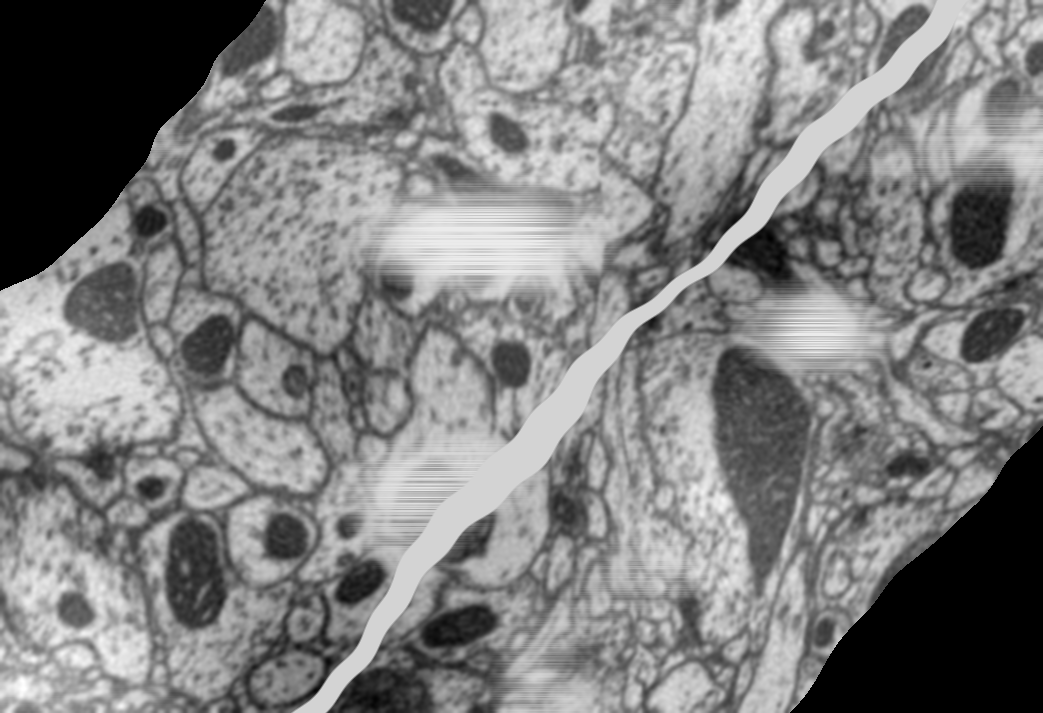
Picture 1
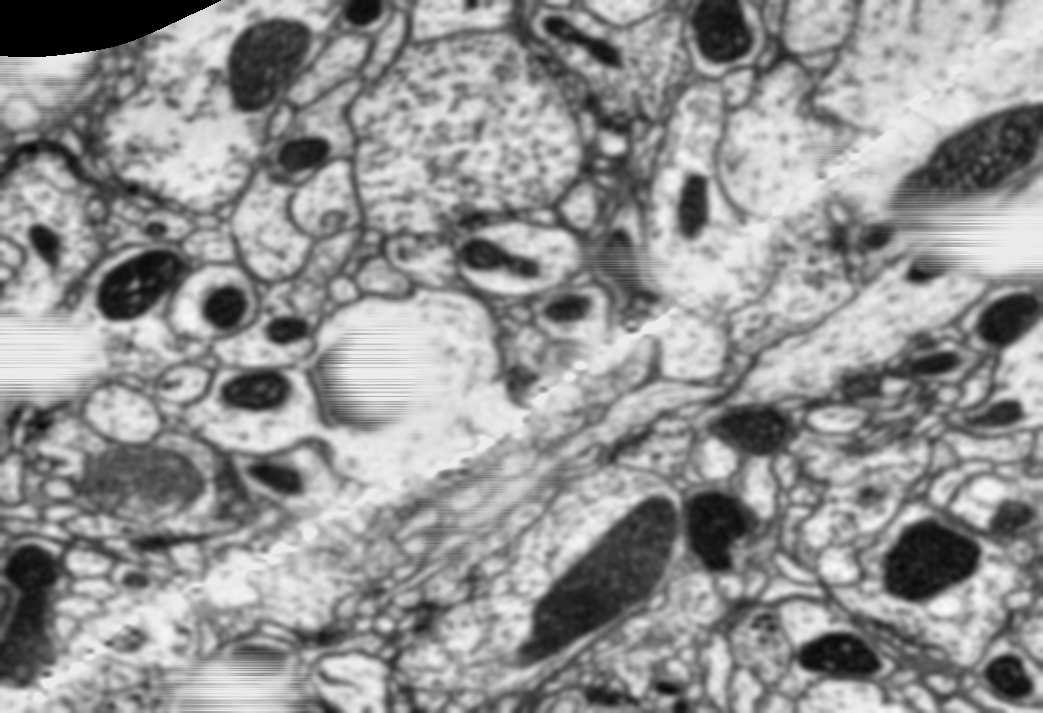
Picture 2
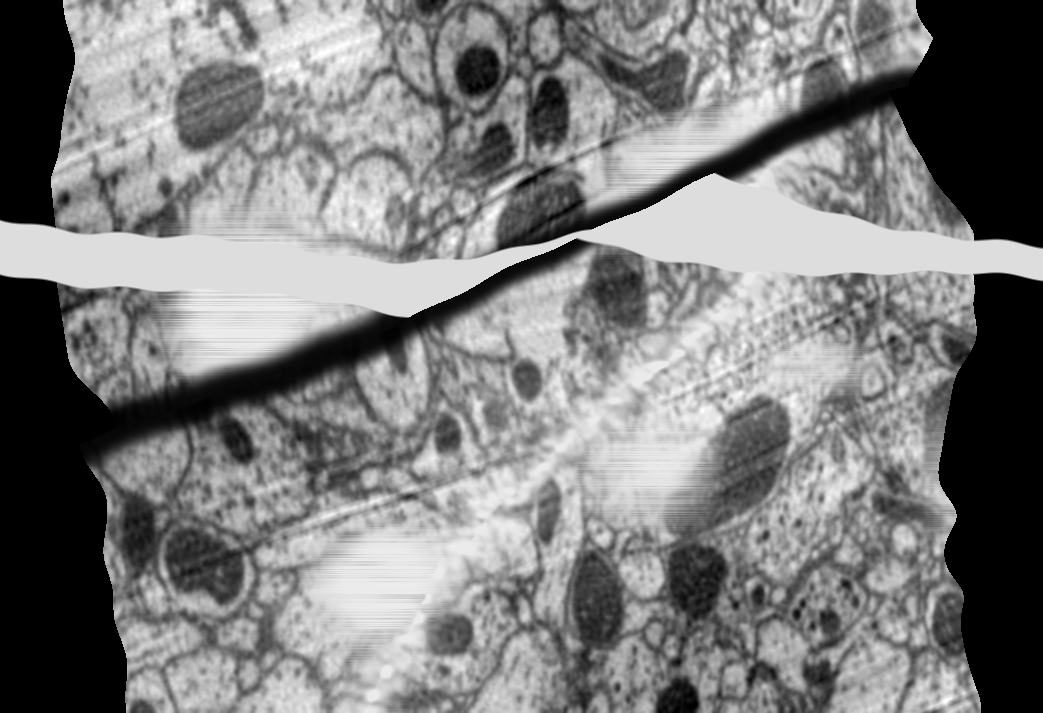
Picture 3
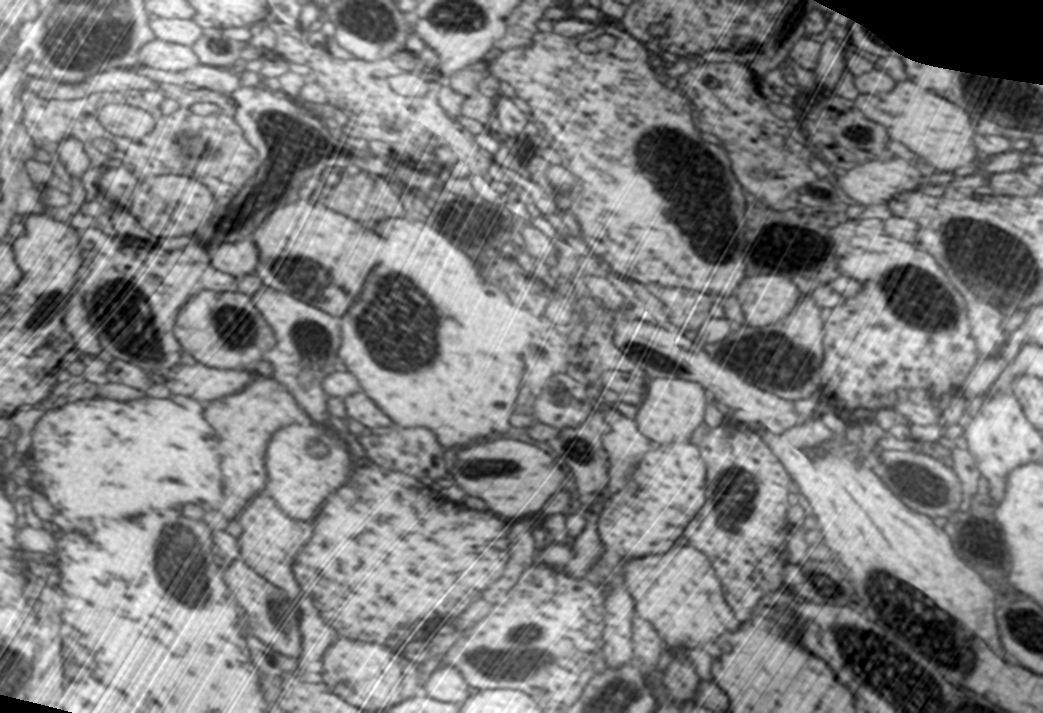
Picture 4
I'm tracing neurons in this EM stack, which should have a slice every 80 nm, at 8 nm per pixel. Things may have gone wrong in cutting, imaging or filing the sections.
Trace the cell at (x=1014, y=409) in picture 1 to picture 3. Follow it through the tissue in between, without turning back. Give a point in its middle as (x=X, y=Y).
(x=891, y=622)

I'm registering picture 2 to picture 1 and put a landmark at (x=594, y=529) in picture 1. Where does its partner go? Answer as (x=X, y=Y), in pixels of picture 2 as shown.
(x=459, y=492)

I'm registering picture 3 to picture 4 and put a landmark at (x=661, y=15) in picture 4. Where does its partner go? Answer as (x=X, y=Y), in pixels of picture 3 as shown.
(x=885, y=377)

